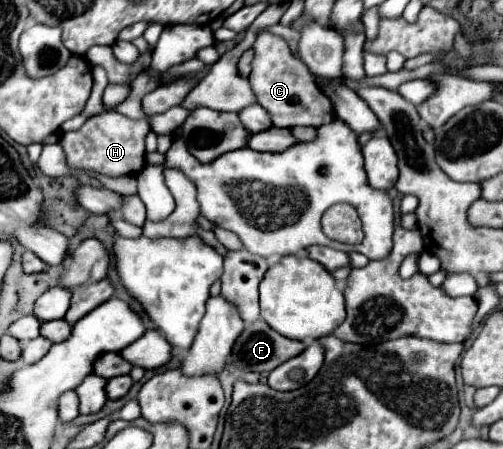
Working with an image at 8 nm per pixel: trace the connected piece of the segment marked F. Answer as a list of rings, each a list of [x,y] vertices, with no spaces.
[[[265,321],[247,325],[237,339],[231,363],[243,371],[271,373],[281,363],[297,357],[307,347],[305,341],[293,341],[273,331]]]

